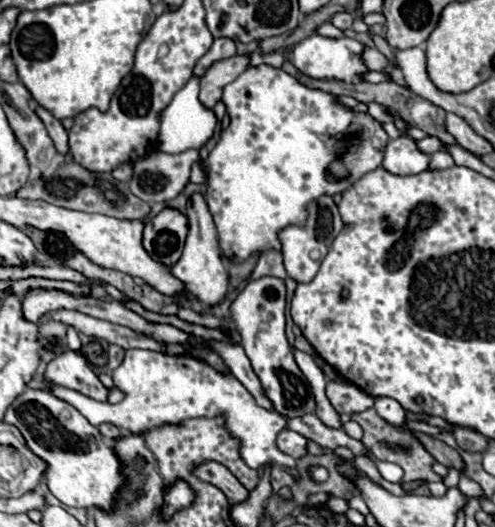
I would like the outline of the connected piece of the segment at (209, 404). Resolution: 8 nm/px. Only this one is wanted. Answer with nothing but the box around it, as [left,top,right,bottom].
[49,350,297,468]

